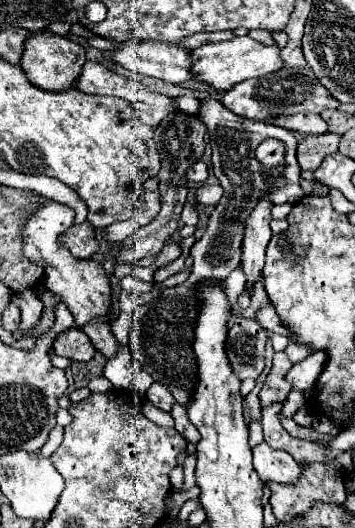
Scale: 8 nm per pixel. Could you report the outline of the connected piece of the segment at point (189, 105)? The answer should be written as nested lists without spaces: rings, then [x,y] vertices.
[[[185,93],[185,95],[173,97],[173,99],[179,105],[179,109],[185,113],[197,113],[199,111],[199,97],[195,97],[193,93]]]

